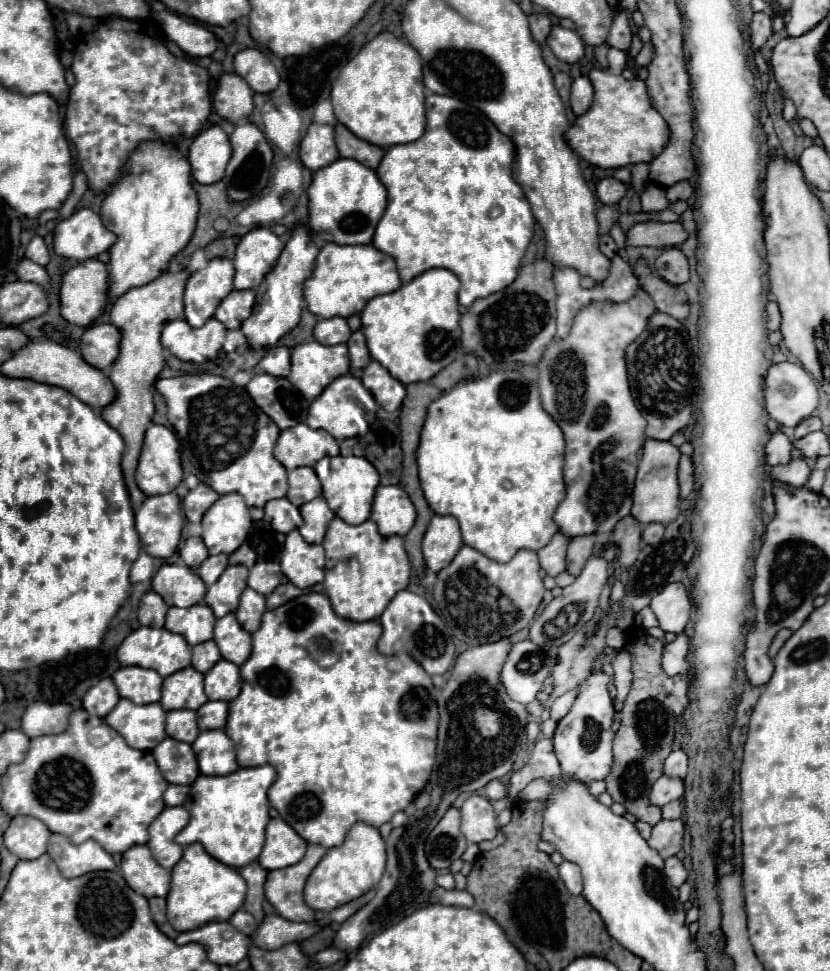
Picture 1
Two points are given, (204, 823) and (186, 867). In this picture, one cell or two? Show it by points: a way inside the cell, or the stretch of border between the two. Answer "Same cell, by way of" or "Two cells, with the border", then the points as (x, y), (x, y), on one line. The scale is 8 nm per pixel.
Two cells, with the border (183, 846), (191, 845), (193, 842), (201, 843), (204, 849), (209, 854), (212, 854), (212, 857), (224, 862), (224, 865), (235, 867), (238, 870)

